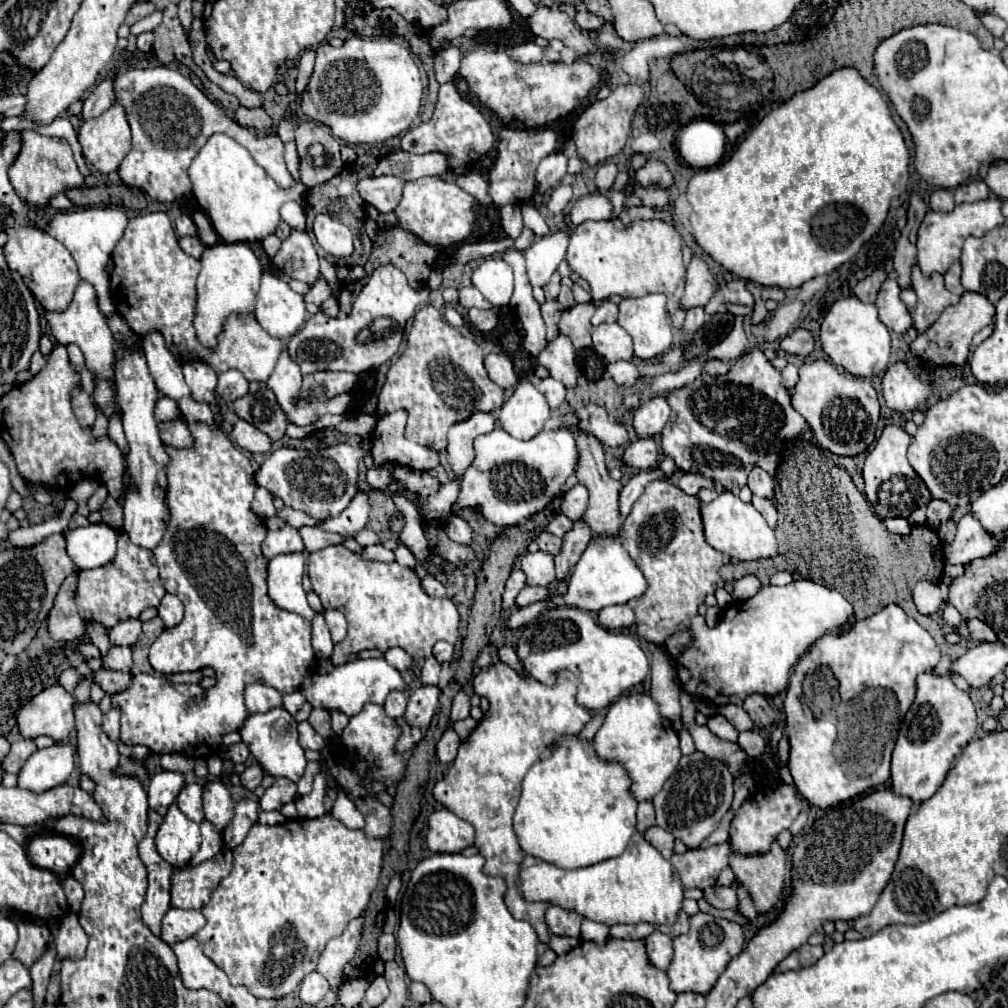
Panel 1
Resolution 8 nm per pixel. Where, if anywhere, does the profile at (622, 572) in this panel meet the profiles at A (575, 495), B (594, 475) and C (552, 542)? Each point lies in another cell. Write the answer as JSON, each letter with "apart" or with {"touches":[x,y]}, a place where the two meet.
{"A":"apart","B":{"touches":[606,537]},"C":"apart"}

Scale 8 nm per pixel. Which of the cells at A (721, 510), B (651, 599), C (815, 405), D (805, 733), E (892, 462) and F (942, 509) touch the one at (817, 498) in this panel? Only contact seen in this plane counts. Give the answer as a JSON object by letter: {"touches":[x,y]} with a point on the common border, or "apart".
{"A":{"touches":[762,558]},"B":{"touches":[719,573]},"C":{"touches":[817,444]},"D":{"touches":[884,607]},"E":{"touches":[871,507]},"F":{"touches":[930,527]}}

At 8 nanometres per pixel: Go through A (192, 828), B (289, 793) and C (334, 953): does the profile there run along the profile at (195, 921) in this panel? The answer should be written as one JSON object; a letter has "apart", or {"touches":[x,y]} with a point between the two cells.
{"A":"apart","B":"apart","C":"apart"}

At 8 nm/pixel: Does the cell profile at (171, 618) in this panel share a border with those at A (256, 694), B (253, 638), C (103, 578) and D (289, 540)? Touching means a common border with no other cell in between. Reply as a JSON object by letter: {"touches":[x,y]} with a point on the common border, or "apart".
{"A":"apart","B":{"touches":[183,609]},"C":{"touches":[161,599]},"D":"apart"}

